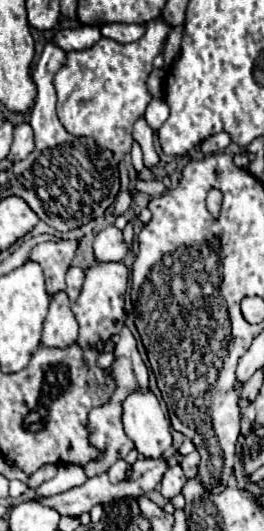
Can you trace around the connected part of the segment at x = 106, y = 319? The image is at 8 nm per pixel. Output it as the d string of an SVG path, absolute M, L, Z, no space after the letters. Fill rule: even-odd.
M95 262L85 270L85 284L77 302L73 302L73 314L79 322L81 346L93 346L97 340L109 340L113 334L121 332L125 320L125 290L127 290L129 270L123 262Z

